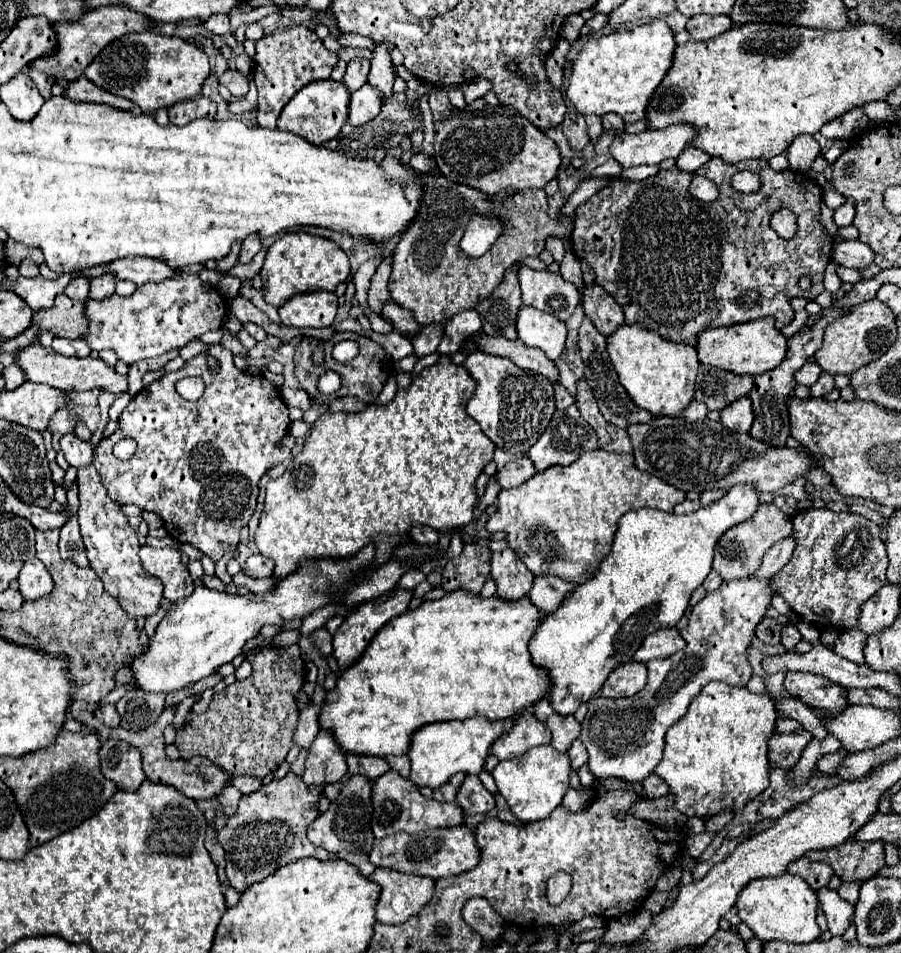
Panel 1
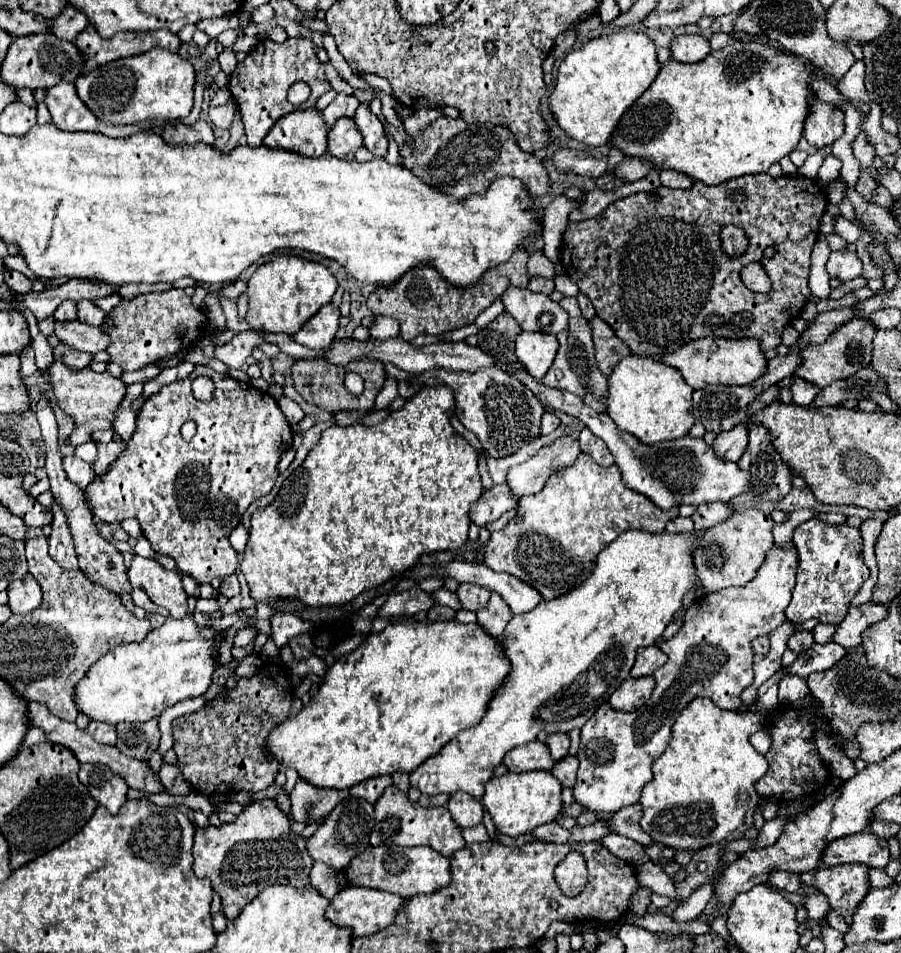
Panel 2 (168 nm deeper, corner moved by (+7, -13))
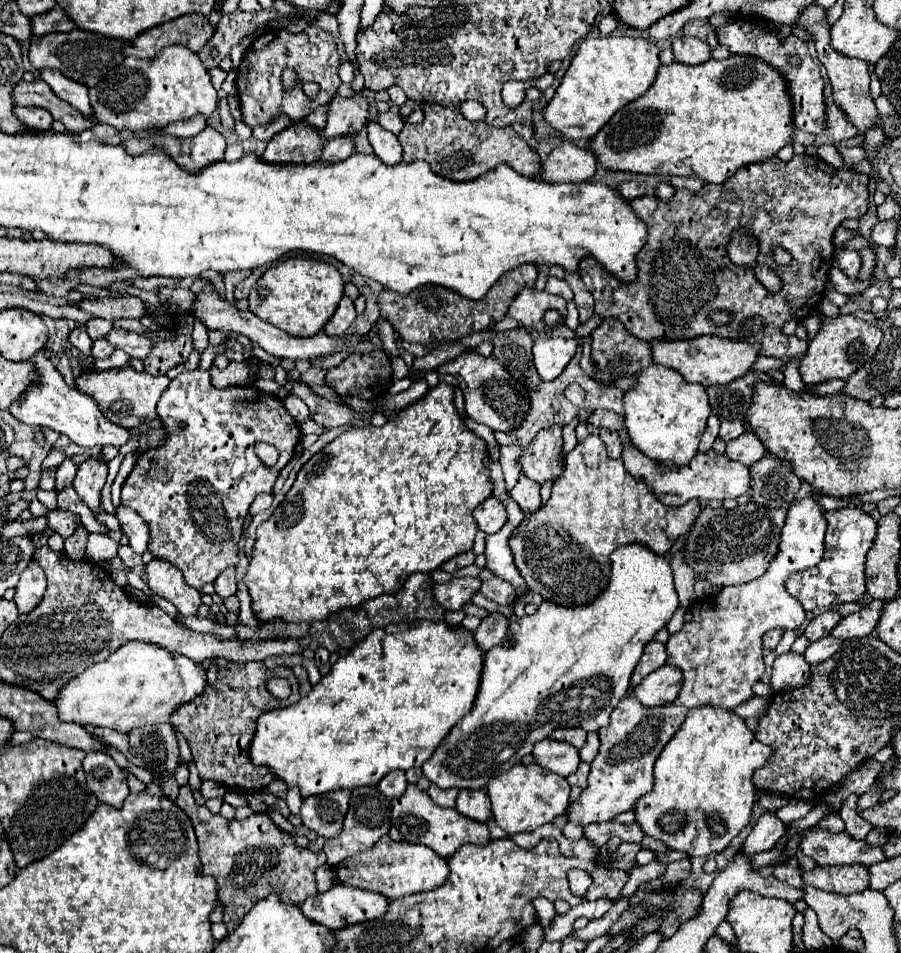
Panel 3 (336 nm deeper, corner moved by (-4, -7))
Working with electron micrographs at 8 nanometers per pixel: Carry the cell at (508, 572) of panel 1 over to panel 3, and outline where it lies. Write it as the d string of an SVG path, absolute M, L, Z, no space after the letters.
M489 614L489 618L483 618L481 626L473 632L473 638L479 650L487 652L489 648L501 644L505 638L507 626L509 626L509 620L503 614Z

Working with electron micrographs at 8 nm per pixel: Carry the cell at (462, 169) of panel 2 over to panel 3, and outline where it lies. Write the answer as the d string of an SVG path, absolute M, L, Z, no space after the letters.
M423 104L425 120L421 124L405 124L399 138L399 144L403 146L403 160L405 162L417 162L425 160L429 162L431 170L443 178L465 182L473 180L489 170L493 170L497 164L507 164L515 172L537 178L541 160L535 150L529 148L529 144L511 128L493 128L487 122L471 122L461 114L455 106L443 106L443 104Z

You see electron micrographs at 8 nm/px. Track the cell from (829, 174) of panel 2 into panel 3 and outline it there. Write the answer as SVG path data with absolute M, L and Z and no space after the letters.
M839 146L839 154L841 154L841 156L843 156L843 160L845 160L845 162L849 162L849 164L855 164L855 162L859 162L859 160L863 160L863 158L865 158L865 152L863 152L859 146L855 146L855 148Z

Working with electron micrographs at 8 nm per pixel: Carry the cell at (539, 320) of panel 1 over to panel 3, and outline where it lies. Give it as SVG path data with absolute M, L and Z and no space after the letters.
M539 338L533 346L533 362L545 382L555 380L577 352L573 338Z

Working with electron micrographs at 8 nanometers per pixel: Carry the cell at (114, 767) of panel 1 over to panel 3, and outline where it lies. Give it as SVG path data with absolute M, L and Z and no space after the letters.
M103 752L85 754L83 772L87 778L87 788L99 802L113 808L123 806L123 800L129 796L129 786L123 770L113 762L113 758Z

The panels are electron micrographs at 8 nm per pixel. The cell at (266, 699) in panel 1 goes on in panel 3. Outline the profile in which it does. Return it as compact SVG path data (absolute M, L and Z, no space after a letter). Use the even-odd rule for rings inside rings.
M249 662L249 664L229 664L225 678L225 668L219 668L215 684L207 684L207 688L191 702L181 704L171 714L171 726L181 732L191 748L195 766L203 780L215 780L225 786L237 786L243 790L263 790L271 780L271 772L267 768L257 768L249 760L249 744L257 726L257 718L275 708L289 706L299 700L299 680L295 678L293 670L287 666L279 666L277 670L265 668L263 662ZM269 678L289 678L291 680L291 698L277 700L265 688Z

